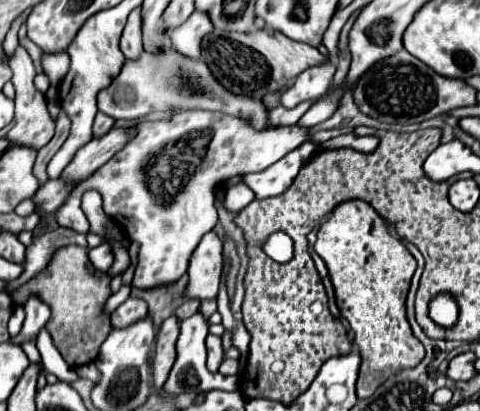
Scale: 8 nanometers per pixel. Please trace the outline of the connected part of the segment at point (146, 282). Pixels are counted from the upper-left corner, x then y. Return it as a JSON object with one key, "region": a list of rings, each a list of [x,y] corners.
{"region":[[[187,111],[161,121],[141,121],[137,125],[133,139],[129,139],[129,143],[121,151],[117,151],[109,163],[99,167],[89,179],[81,181],[69,193],[67,201],[59,207],[59,211],[55,211],[55,221],[61,227],[73,229],[78,233],[87,233],[90,224],[81,208],[81,197],[87,189],[97,189],[103,197],[105,215],[121,229],[121,233],[125,229],[125,237],[129,241],[139,243],[133,287],[155,289],[177,283],[187,273],[191,253],[199,245],[201,237],[217,225],[213,187],[225,183],[235,175],[266,169],[284,157],[287,151],[293,151],[297,145],[311,141],[311,129],[299,125],[269,127],[265,131],[259,131],[259,139],[263,144],[247,144],[245,139],[249,139],[249,135],[245,133],[245,123],[241,119],[229,115],[221,115],[221,119],[213,119],[213,113],[209,111]]]}

